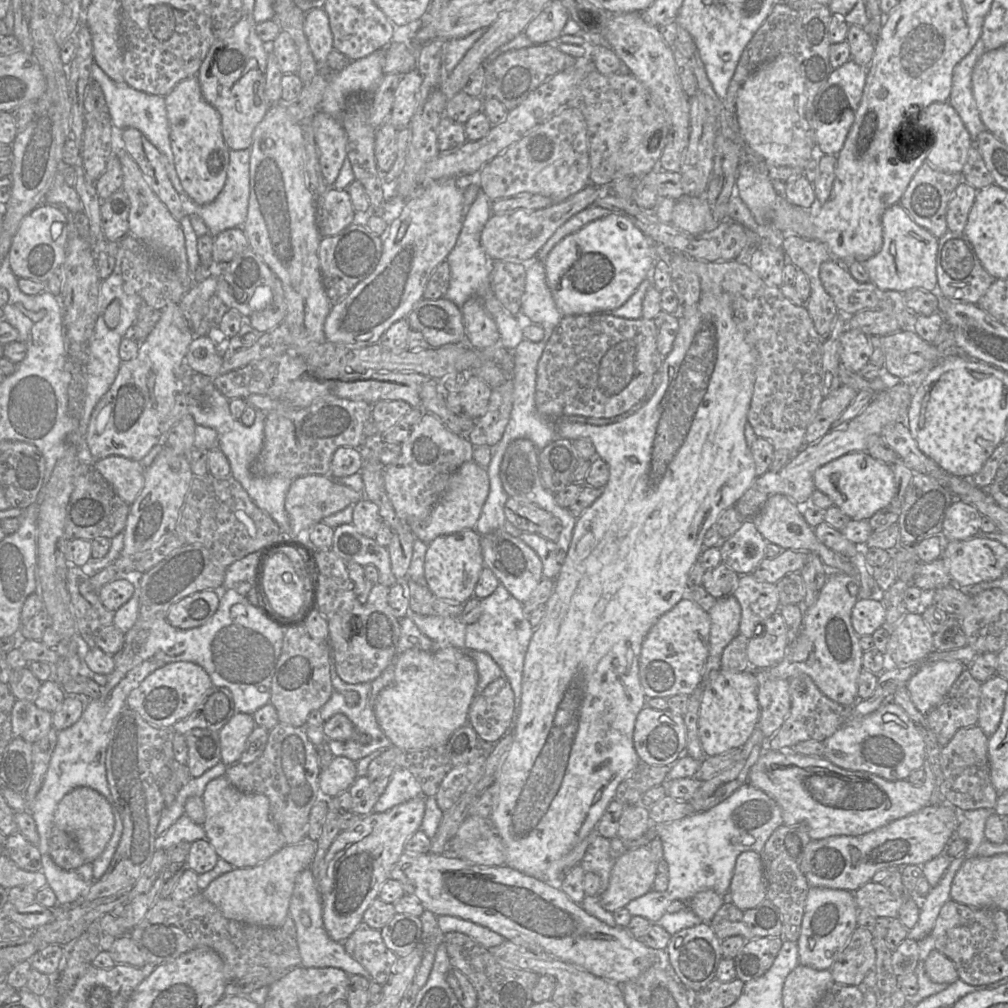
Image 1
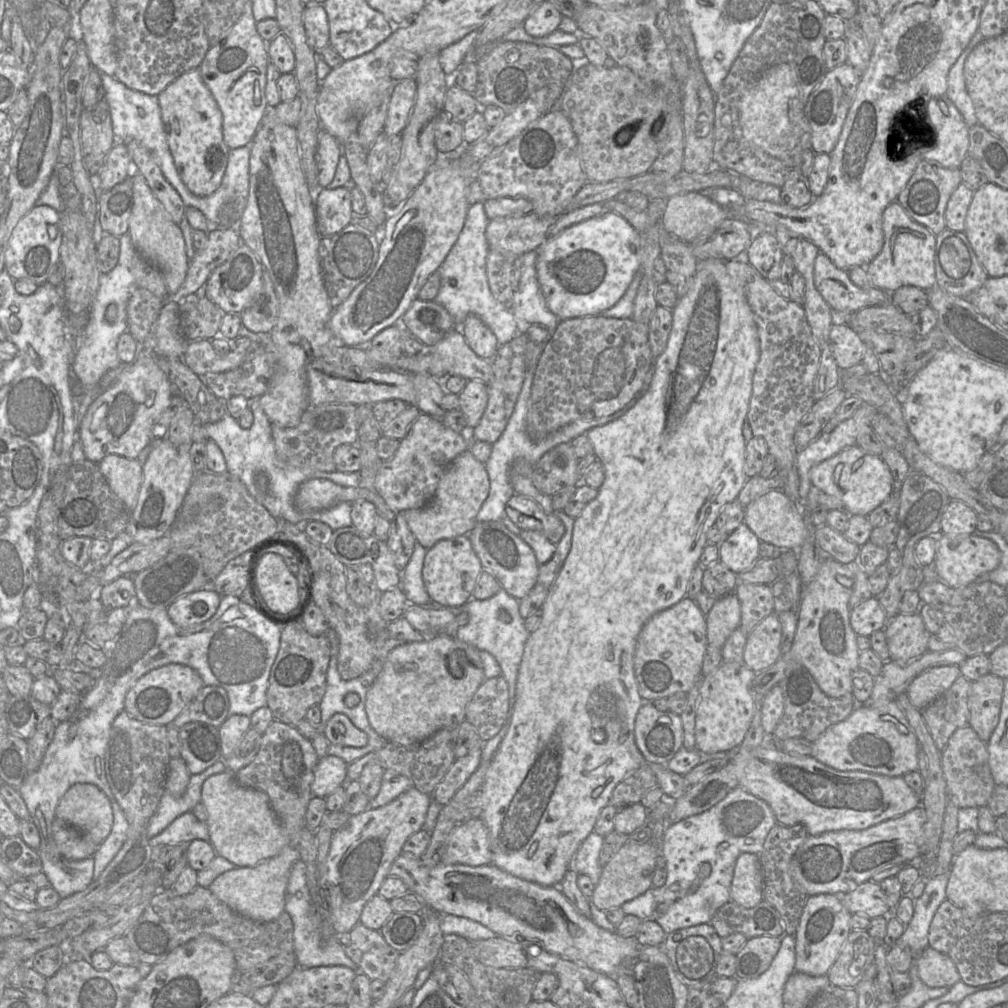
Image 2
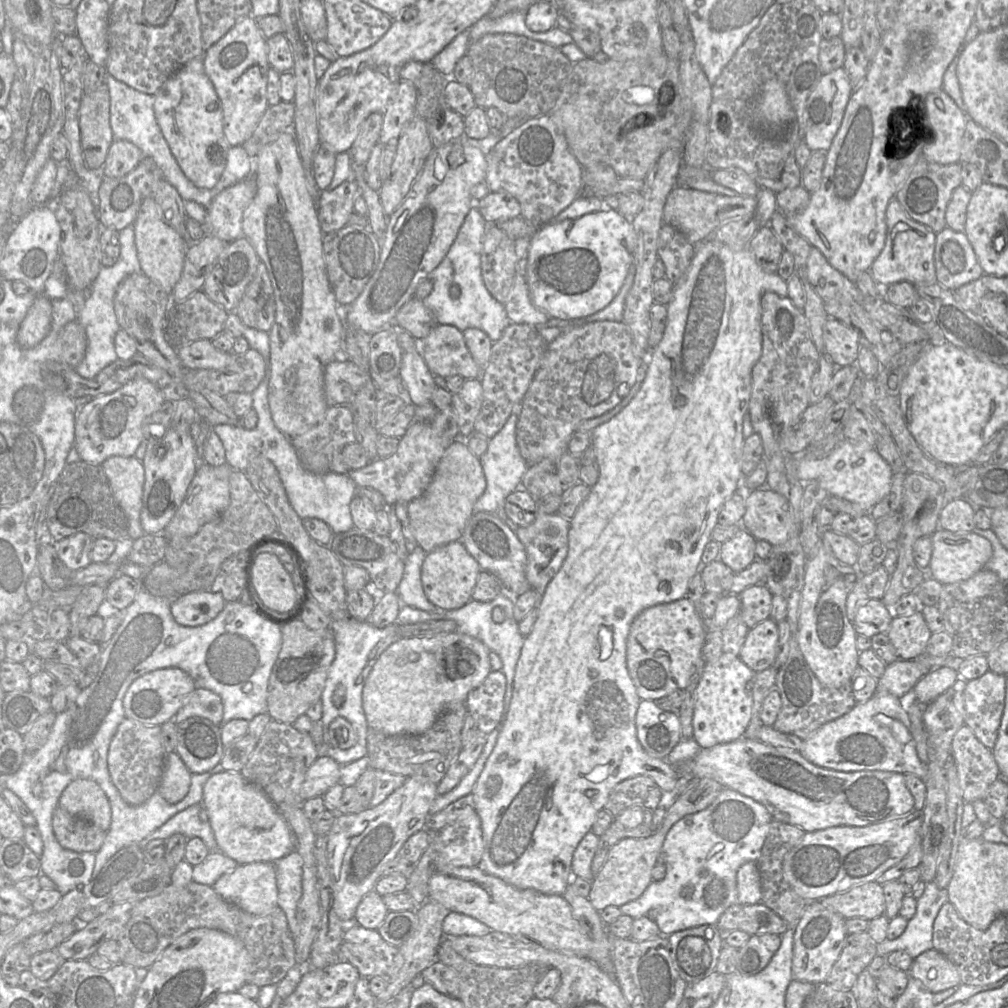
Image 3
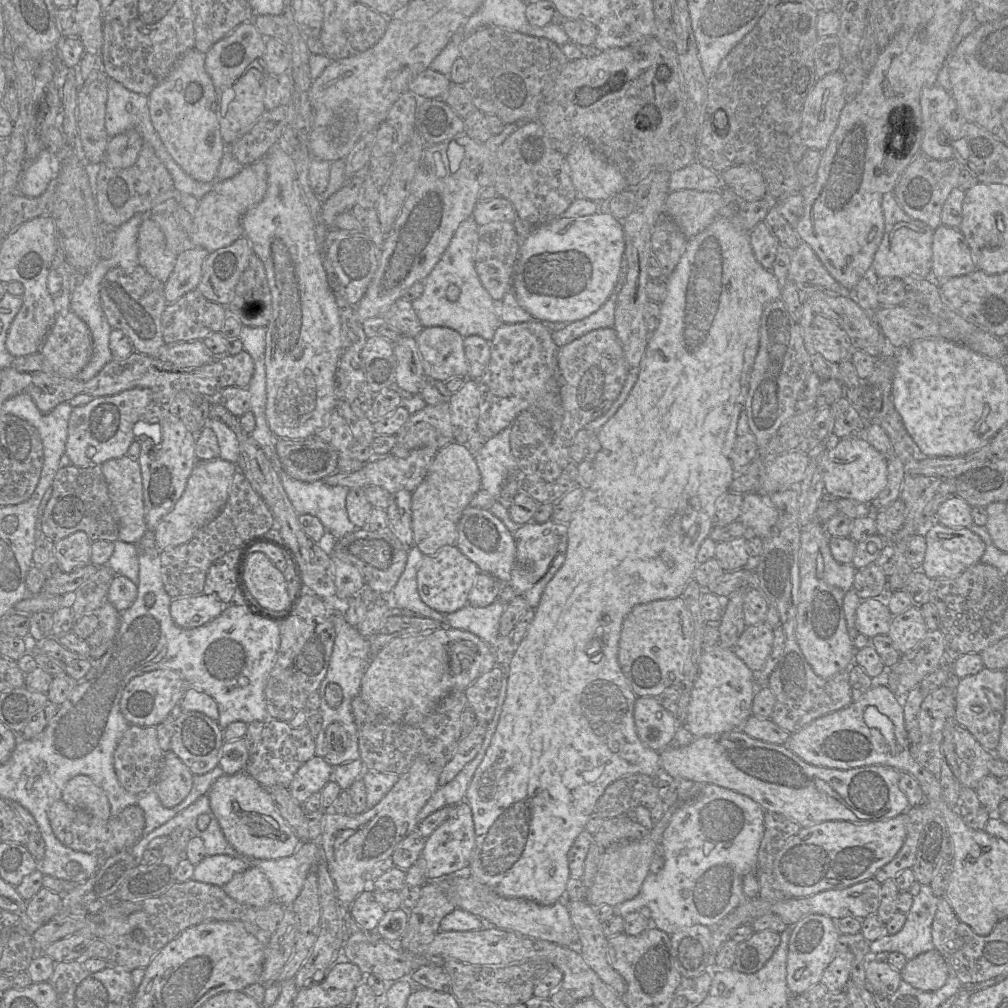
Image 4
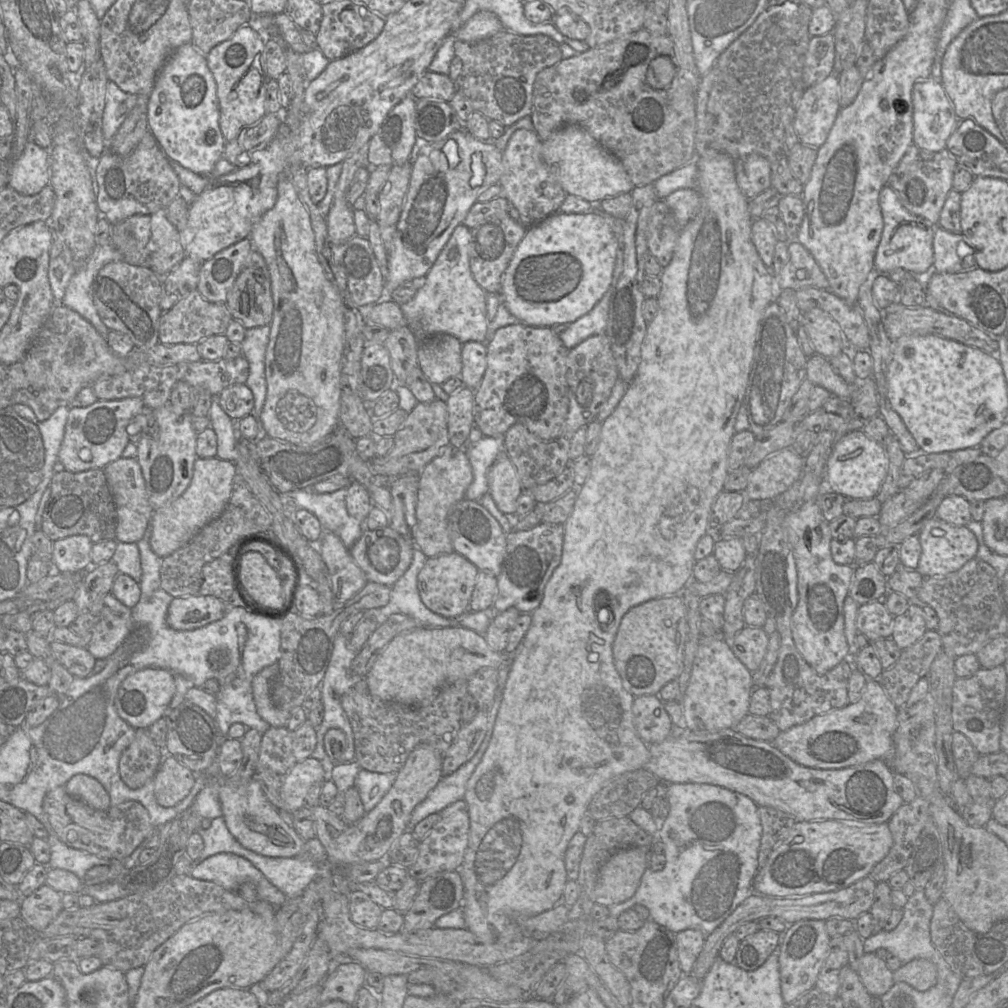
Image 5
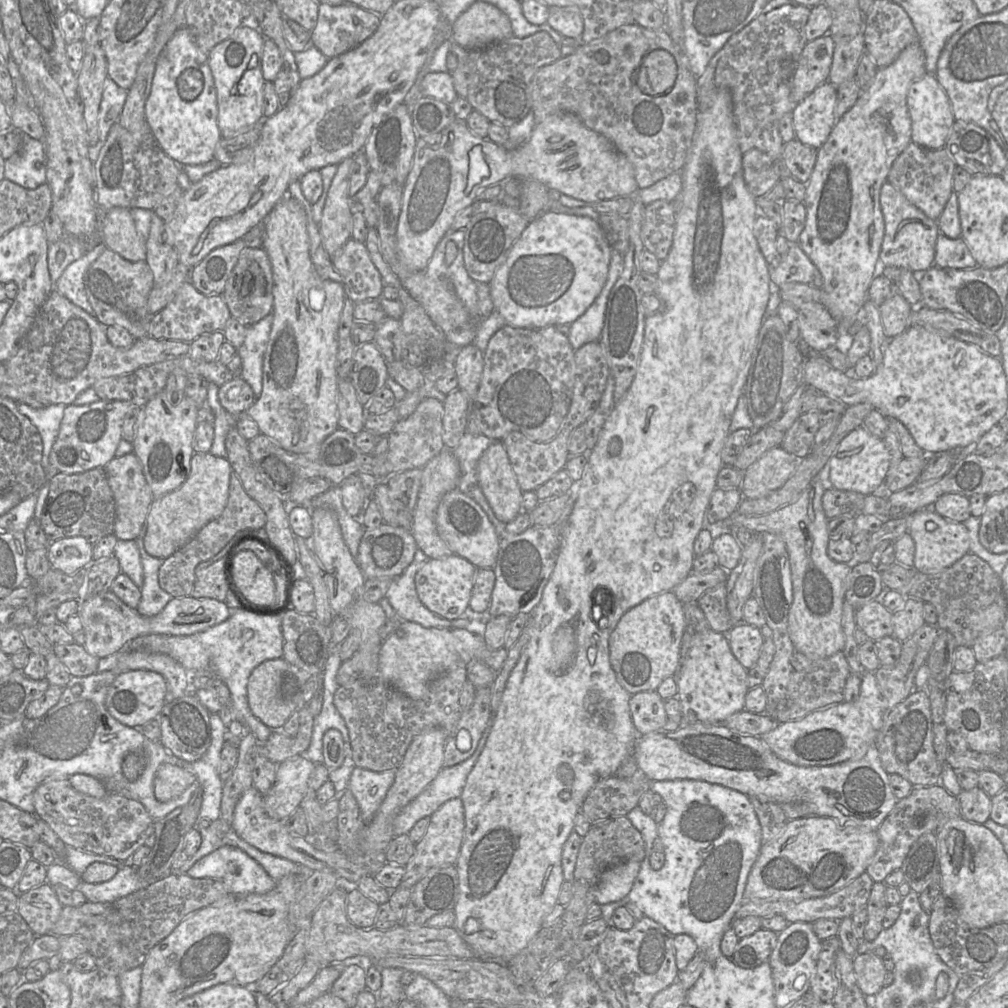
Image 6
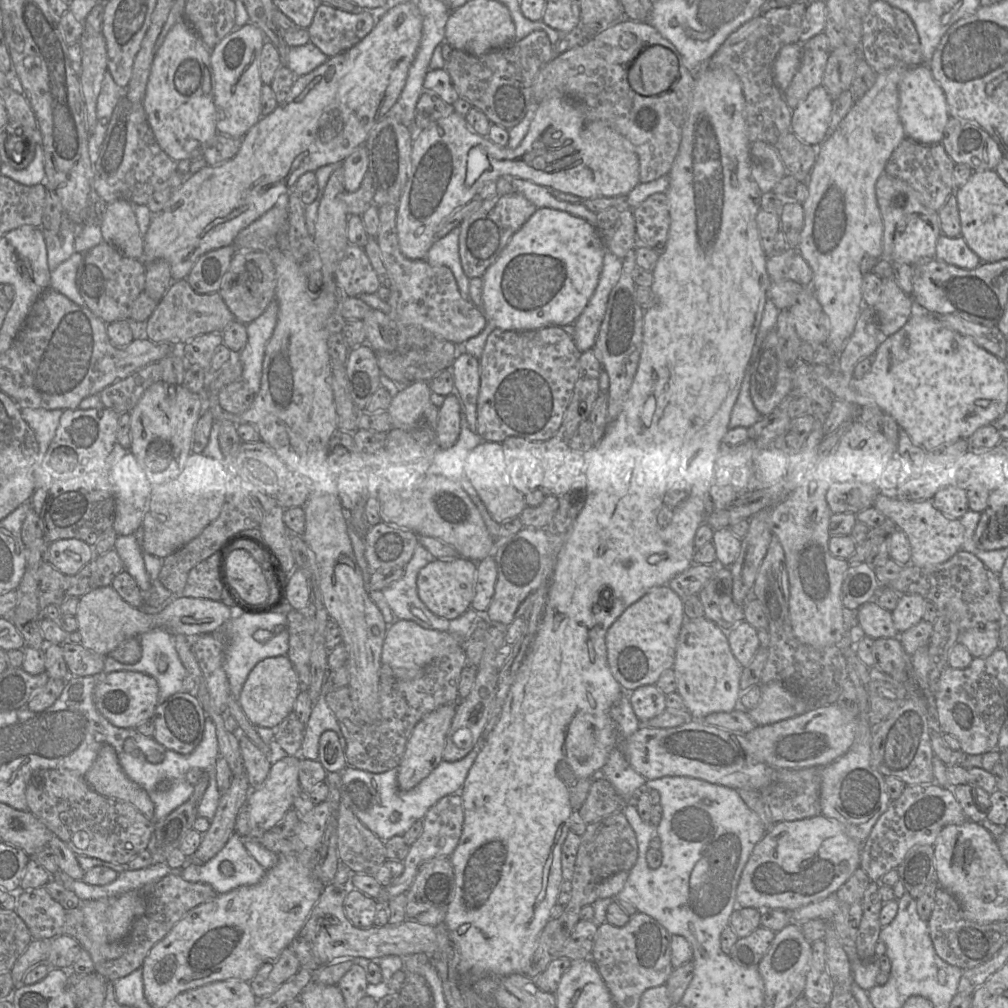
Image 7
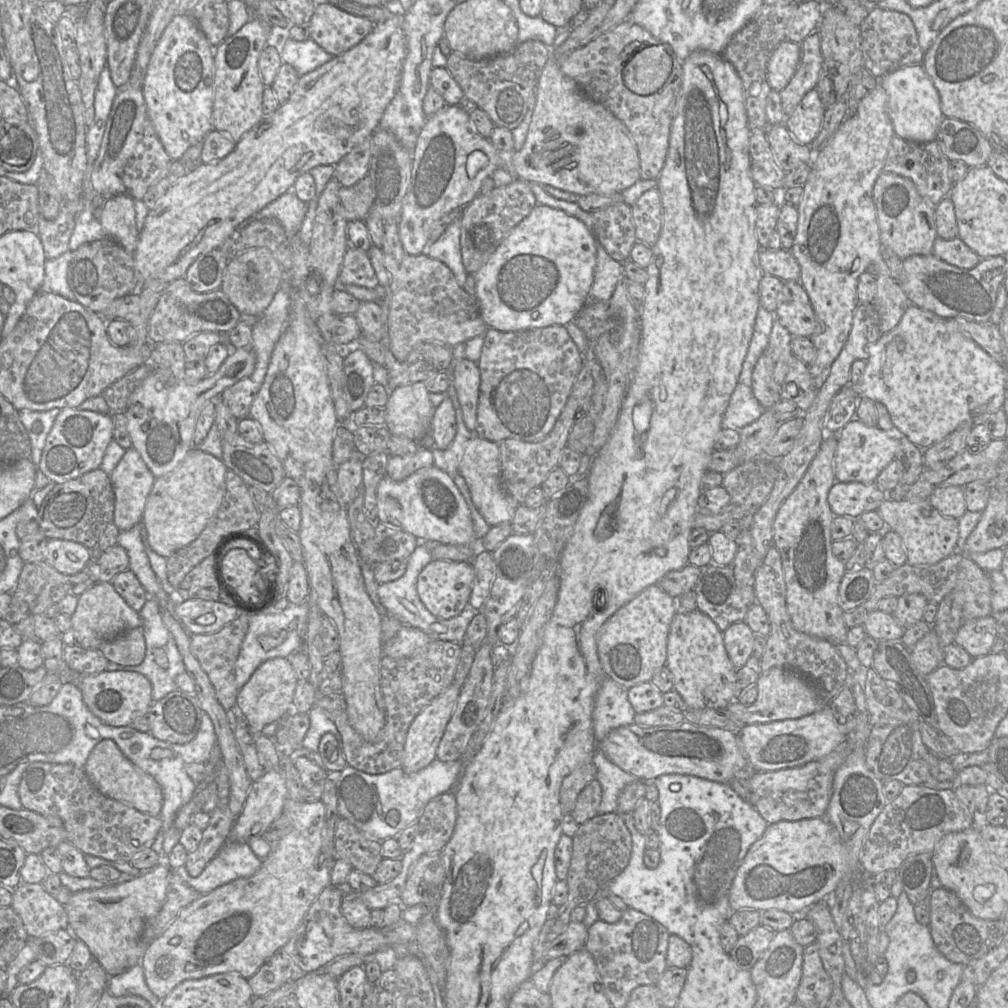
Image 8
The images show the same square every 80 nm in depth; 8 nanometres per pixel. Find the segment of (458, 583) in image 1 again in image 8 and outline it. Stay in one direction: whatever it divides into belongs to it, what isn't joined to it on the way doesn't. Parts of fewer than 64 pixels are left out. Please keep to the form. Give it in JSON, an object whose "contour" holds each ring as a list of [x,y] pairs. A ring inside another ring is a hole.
{"contour":[[[434,559],[419,573],[416,589],[421,602],[432,615],[450,619],[458,616],[468,604],[473,579],[471,562]]]}

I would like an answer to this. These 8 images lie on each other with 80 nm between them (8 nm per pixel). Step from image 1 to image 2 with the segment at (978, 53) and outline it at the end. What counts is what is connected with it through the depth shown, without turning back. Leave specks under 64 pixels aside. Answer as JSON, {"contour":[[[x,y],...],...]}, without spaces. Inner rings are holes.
{"contour":[[[977,30],[968,46],[951,67],[947,78],[947,92],[945,95],[956,106],[968,127],[978,124],[978,119],[972,100],[967,91],[964,77],[964,64],[971,51],[983,40],[984,37],[981,32]]]}

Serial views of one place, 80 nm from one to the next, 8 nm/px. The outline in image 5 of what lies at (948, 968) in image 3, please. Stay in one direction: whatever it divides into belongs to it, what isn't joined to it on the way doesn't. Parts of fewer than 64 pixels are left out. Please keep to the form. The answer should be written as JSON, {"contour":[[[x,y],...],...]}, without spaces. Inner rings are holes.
{"contour":[[[916,958],[893,972],[894,983],[906,982],[918,991],[926,991],[938,980],[936,965],[928,959]]]}

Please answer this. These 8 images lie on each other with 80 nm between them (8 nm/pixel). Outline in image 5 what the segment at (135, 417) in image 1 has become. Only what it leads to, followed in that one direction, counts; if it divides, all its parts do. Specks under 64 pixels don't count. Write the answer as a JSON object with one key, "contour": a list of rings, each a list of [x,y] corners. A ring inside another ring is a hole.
{"contour":[[[129,397],[129,398],[115,399],[115,400],[99,400],[98,399],[96,402],[86,407],[71,407],[69,410],[67,422],[65,425],[64,438],[63,438],[63,441],[61,443],[61,446],[58,452],[58,461],[63,464],[65,471],[77,473],[77,472],[87,471],[89,469],[104,469],[106,465],[122,457],[122,452],[124,448],[126,447],[126,445],[128,444],[128,442],[130,441],[128,434],[126,432],[126,426],[129,420],[132,418],[132,416],[136,414],[140,409],[142,409],[143,406],[144,406],[144,403],[141,398]]]}

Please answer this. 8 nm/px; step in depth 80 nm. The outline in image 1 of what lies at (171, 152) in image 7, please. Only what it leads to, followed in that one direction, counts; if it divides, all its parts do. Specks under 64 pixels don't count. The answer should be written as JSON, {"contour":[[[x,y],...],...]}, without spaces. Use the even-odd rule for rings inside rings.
{"contour":[[[197,75],[180,81],[164,100],[175,168],[182,187],[195,203],[210,204],[225,185],[230,163],[230,149],[222,136],[221,116],[203,97]]]}

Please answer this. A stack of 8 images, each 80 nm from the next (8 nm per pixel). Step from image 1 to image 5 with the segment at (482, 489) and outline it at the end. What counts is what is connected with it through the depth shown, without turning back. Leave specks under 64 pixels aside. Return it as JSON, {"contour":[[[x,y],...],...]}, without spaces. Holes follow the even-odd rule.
{"contour":[[[446,445],[419,473],[416,523],[411,532],[411,542],[427,558],[453,552],[449,534],[448,514],[459,501],[473,481],[473,470],[464,448]]]}

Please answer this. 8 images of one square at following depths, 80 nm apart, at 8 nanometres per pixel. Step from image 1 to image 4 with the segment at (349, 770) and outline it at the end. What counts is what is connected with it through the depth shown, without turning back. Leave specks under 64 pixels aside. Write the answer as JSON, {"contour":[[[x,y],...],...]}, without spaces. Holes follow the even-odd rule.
{"contour":[[[315,755],[295,774],[289,787],[290,794],[302,805],[311,794],[321,792],[332,780],[333,769],[323,757]]]}

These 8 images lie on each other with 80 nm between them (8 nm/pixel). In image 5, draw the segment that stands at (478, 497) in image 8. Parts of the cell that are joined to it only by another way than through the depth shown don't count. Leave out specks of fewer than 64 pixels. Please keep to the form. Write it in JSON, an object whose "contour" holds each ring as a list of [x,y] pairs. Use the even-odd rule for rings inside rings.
{"contour":[[[502,452],[490,467],[488,488],[497,508],[509,517],[517,517],[517,499],[524,490],[506,452]]]}

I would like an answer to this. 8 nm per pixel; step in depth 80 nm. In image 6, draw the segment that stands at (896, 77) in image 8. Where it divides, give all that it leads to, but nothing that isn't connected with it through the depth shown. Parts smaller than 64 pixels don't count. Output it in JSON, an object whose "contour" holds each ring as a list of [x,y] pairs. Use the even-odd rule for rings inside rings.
{"contour":[[[926,73],[911,84],[907,94],[907,107],[911,118],[911,141],[931,150],[943,148],[955,118],[950,100],[935,75]]]}

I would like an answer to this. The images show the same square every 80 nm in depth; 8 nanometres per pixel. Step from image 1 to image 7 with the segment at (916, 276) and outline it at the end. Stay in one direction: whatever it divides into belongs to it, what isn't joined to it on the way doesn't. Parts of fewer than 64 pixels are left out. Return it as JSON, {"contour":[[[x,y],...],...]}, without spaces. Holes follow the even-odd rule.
{"contour":[[[885,173],[876,182],[876,197],[884,226],[882,258],[909,265],[936,259],[936,243],[942,234],[938,211],[927,208],[907,183]]]}

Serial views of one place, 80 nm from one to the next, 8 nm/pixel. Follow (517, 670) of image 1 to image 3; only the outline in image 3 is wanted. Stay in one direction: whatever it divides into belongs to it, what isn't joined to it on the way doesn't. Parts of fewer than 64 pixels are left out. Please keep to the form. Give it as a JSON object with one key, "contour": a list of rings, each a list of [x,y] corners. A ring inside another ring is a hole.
{"contour":[[[502,591],[495,599],[489,602],[479,602],[470,600],[459,609],[445,612],[445,620],[453,620],[457,624],[456,632],[469,635],[483,642],[491,651],[497,653],[502,660],[502,672],[506,677],[506,693],[504,698],[503,714],[507,716],[513,693],[513,681],[516,665],[521,654],[525,637],[520,633],[518,624],[514,619],[513,611],[515,606],[515,596]],[[495,607],[504,610],[505,620],[502,623],[495,623],[492,619],[492,611]]]}

